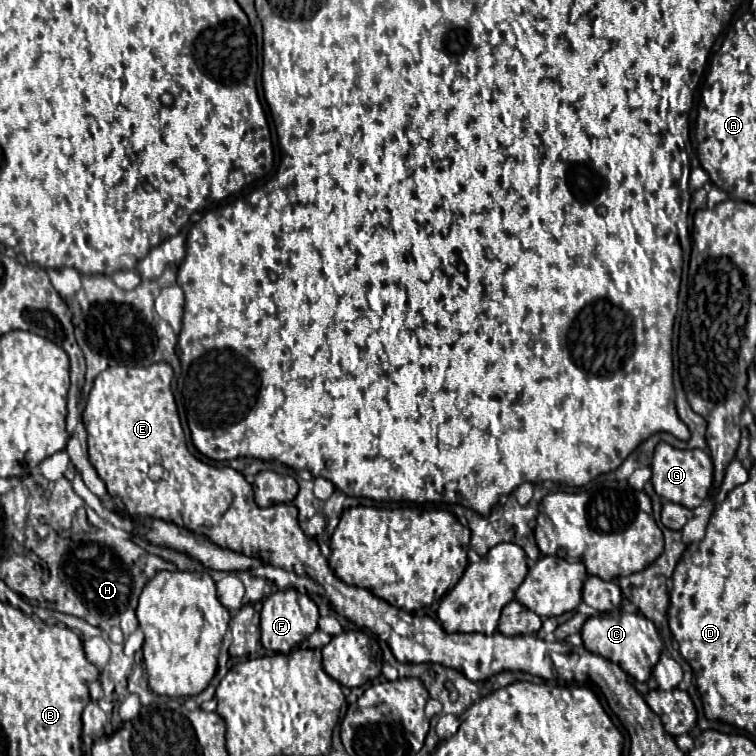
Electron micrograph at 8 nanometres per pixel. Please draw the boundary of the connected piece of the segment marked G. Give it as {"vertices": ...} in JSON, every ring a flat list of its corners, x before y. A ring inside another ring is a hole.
{"vertices":[[659,442,653,452,651,470,651,482,655,492,667,498,669,502,675,502,693,510,701,506,701,502,711,494,713,462,709,454,703,450,677,450,665,442]]}

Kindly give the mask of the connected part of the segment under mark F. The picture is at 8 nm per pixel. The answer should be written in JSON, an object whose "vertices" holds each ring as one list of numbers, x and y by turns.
{"vertices":[[295,588,277,590,265,598,261,610,261,644,265,650,287,654,315,630,317,618,301,612]]}

